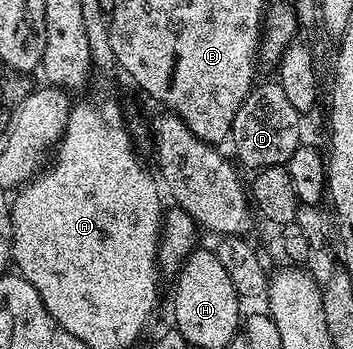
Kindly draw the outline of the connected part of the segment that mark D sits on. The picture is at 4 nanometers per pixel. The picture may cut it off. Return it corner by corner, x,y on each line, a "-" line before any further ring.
270,80
266,84
255,85
233,118
230,144
233,144
238,156
237,165
242,168
247,166
250,172
285,166
292,153
302,144
300,121
298,110
289,103
288,96
277,81

